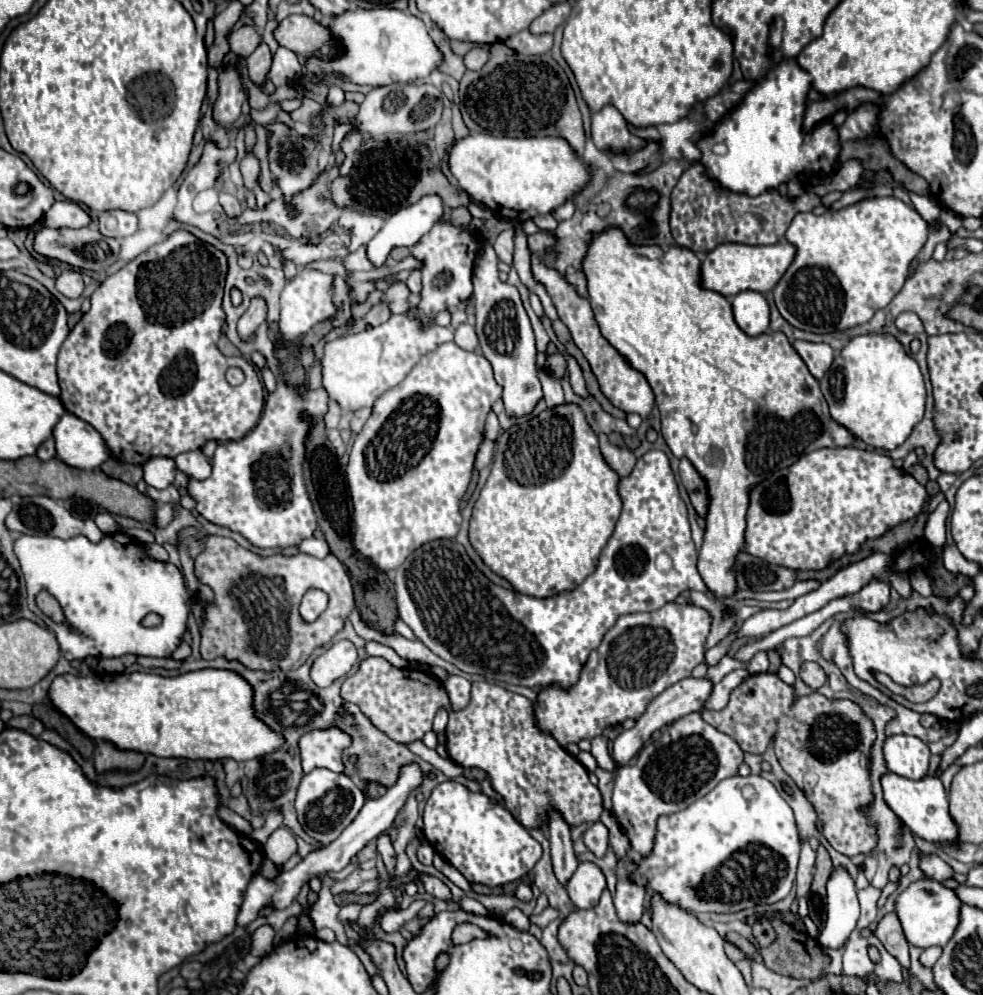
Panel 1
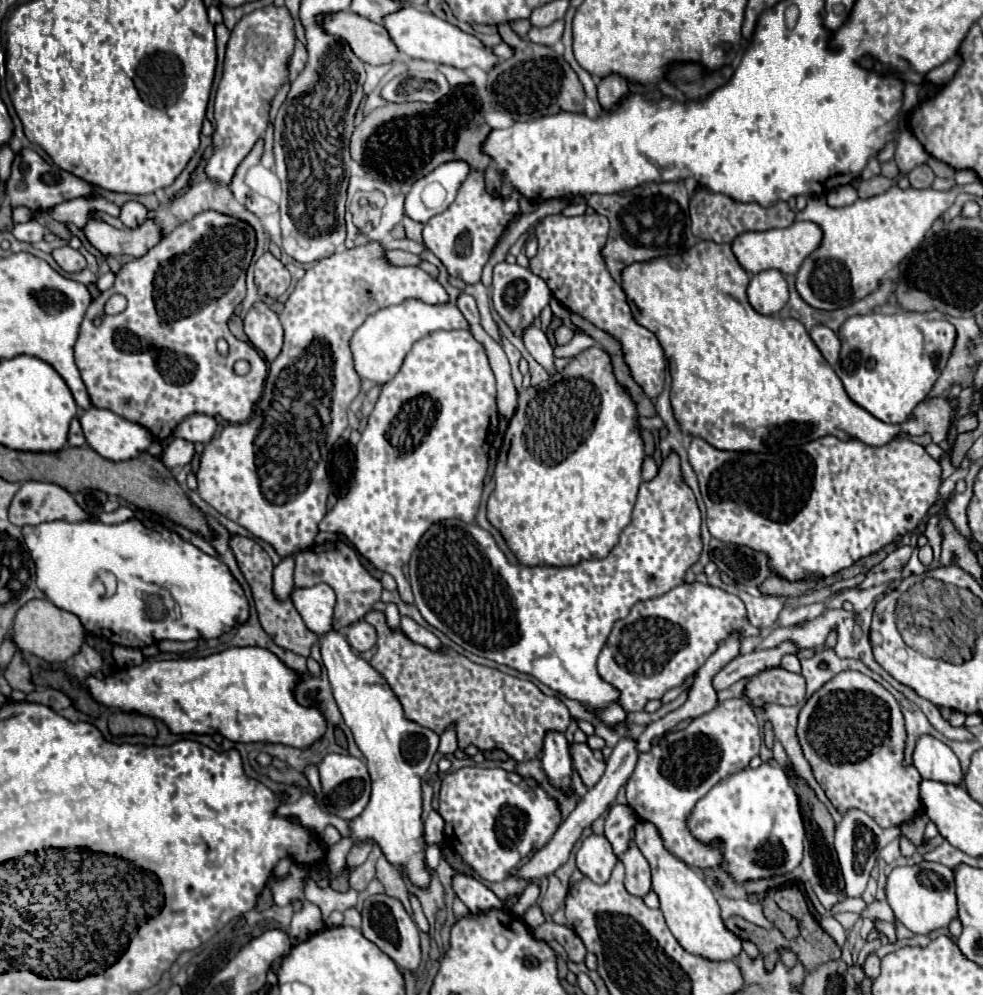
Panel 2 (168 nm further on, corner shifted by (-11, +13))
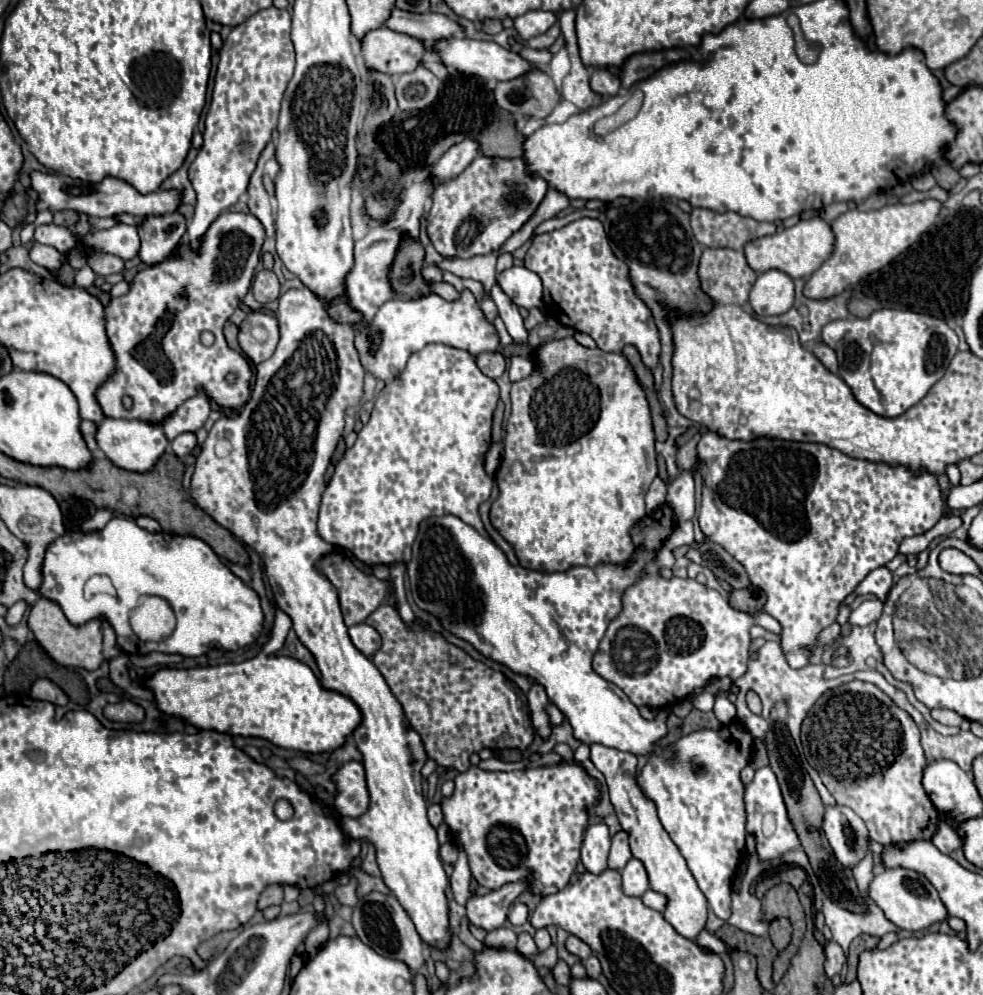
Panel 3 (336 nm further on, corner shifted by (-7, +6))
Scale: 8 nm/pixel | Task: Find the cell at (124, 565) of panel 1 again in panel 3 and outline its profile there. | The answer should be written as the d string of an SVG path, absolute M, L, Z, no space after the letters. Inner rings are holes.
M115 516L103 530L97 532L67 532L55 538L41 566L43 582L39 594L63 610L65 618L75 624L105 620L117 634L117 646L125 654L149 654L153 650L165 654L201 656L211 648L239 650L257 640L263 626L259 596L243 584L203 542L193 536L177 536L165 532L147 532L133 518ZM95 574L105 574L113 580L119 600L113 598L83 598L83 584ZM141 594L165 598L175 616L177 628L161 642L141 642L129 626L129 612Z

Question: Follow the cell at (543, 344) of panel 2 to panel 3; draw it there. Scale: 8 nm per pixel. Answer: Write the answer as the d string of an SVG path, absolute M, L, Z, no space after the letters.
M495 284L493 290L491 290L491 298L495 300L495 304L497 304L497 308L499 308L499 316L501 316L501 320L505 322L507 332L511 334L513 342L517 342L517 344L527 344L529 332L527 332L525 326L523 326L523 318L521 318L521 314L519 314L519 308L501 292L501 288L497 288L497 284Z

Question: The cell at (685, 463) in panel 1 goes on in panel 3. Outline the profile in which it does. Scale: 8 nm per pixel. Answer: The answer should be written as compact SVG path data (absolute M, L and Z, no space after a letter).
M707 432L701 436L697 444L697 458L701 462L701 476L703 476L703 498L701 498L701 512L699 512L699 526L701 532L705 534L705 540L723 546L731 556L735 556L745 570L749 572L749 578L753 586L761 588L767 594L767 604L765 612L771 614L781 626L781 648L783 654L789 662L791 668L803 668L809 664L811 648L817 640L817 634L835 622L839 606L847 594L855 590L855 586L875 568L885 566L899 550L899 544L907 536L917 536L935 526L935 522L943 516L943 498L941 498L941 488L937 484L937 476L933 476L927 470L913 472L907 466L891 466L887 462L869 462L869 460L859 460L851 458L835 448L829 448L825 444L813 444L813 442L785 442L785 440L771 440L771 438L759 438L751 442L741 442L741 440L725 440L713 432Z

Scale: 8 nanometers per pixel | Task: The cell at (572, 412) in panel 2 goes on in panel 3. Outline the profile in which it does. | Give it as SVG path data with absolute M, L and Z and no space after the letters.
M573 338L539 346L541 372L513 382L511 416L505 426L503 458L495 474L499 498L489 520L513 546L523 568L563 572L573 566L625 562L633 552L629 528L645 516L645 490L657 476L655 436L645 392L623 354L589 350Z

